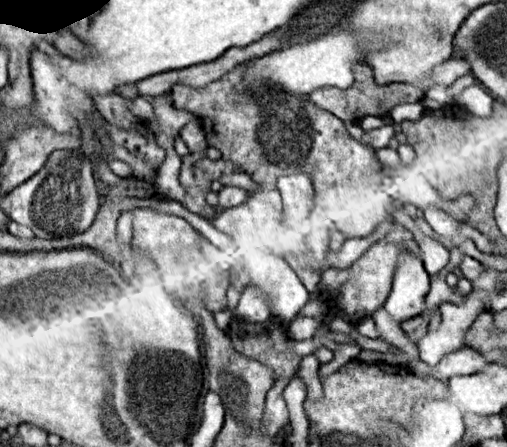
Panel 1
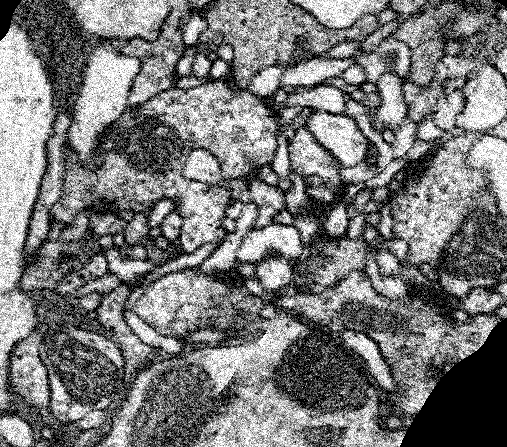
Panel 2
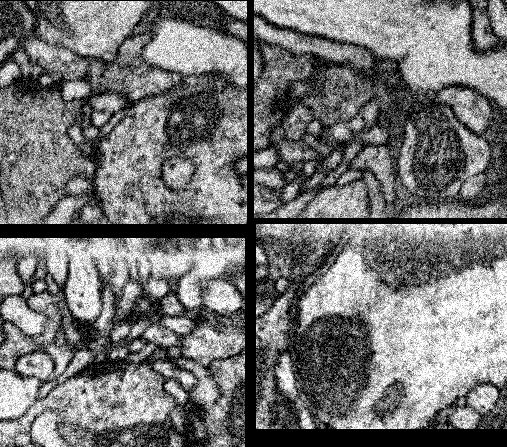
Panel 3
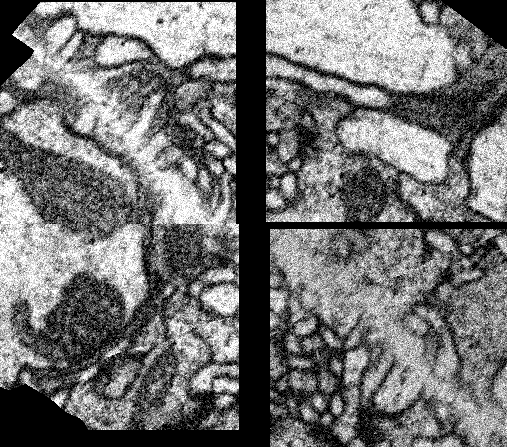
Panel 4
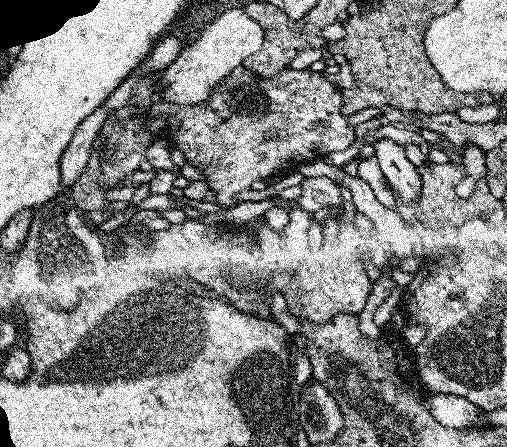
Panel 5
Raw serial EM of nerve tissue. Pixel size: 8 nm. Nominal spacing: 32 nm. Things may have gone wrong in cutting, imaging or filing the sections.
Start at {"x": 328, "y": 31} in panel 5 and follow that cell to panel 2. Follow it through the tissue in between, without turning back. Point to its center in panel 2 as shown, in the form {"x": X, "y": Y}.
{"x": 191, "y": 32}

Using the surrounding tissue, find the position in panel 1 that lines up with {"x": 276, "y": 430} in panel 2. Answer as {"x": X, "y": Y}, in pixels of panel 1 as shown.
{"x": 95, "y": 386}

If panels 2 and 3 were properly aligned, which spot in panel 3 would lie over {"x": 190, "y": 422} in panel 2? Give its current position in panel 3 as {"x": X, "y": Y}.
{"x": 412, "y": 265}

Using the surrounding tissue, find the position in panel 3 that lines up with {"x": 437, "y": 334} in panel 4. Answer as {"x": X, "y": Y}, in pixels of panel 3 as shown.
{"x": 72, "y": 212}

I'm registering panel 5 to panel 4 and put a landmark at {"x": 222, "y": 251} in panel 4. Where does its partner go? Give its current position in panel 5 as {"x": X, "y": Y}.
{"x": 244, "y": 242}

